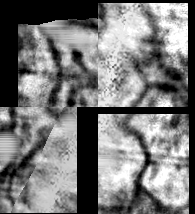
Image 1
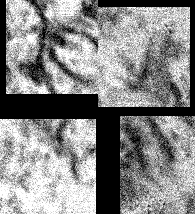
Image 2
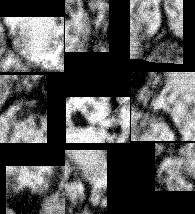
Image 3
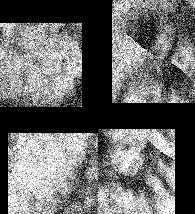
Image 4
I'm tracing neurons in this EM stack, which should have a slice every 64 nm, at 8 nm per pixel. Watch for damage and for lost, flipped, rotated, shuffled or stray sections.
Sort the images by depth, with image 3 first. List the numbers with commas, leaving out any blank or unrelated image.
3, 1, 4, 2

